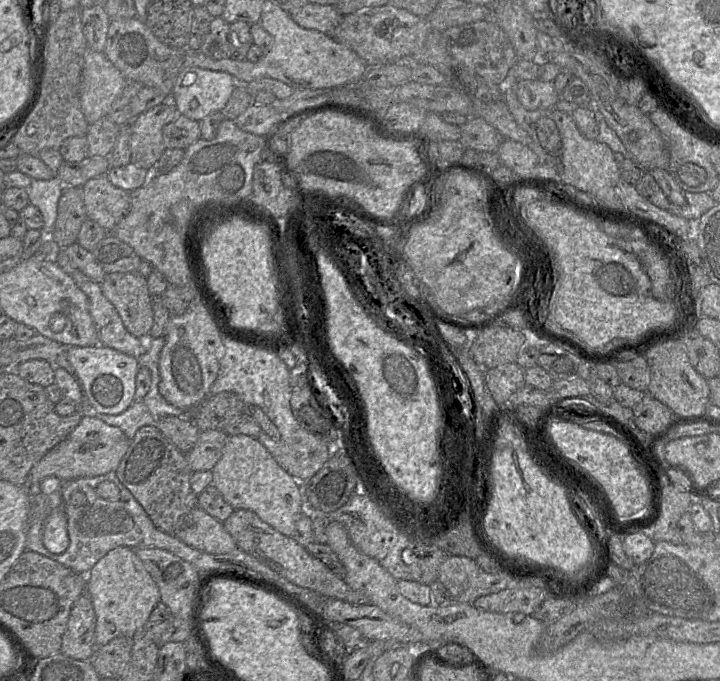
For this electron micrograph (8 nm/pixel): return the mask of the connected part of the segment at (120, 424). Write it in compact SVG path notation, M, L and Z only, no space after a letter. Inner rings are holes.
M134 401L128 409L118 415L96 415L106 424L120 428L129 440L132 440L139 428L157 423L157 418L150 413L143 401Z

